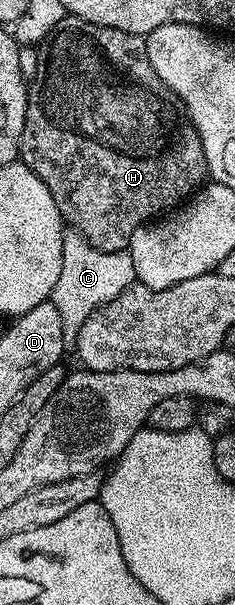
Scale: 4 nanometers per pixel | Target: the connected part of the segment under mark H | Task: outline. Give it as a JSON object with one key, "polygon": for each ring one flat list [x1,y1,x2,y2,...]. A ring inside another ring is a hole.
{"polygon":[[67,16,67,17,66,17,66,18,65,18,65,19,64,19,64,20,60,20,60,24,56,24,56,28,52,28,52,32,51,32,51,33,50,33,50,34,49,34,49,36,48,36,48,37,47,37,47,38,46,38,46,39,45,39,45,40,44,40,44,41,43,41,43,42,42,42,42,43,40,43,40,45,39,45,39,46,38,46,38,47,37,47,37,50,36,50,36,53,38,53,38,63,36,63,36,64,35,64,35,66,34,66,34,78,33,78,33,74,32,74,32,81,31,81,31,82,30,82,30,83,29,83,29,86,28,86,28,93,27,93,27,95,26,95,26,119,25,119,25,120,24,120,24,132,23,132,23,133,22,133,22,148,21,148,21,151,20,151,20,160,21,160,21,162,22,162,22,163,24,163,24,165,25,165,25,166,27,166,27,167,28,167,28,168,32,168,32,172,36,172,36,176,40,176,40,180,44,180,44,188,48,188,48,192,52,192,52,200,56,200,56,208,57,208,57,209,58,209,58,210,59,210,59,212,61,212,61,213,62,213,62,221,63,221,63,223,65,223,65,225,66,225,66,226,67,226,67,227,70,227,70,228,73,228,73,229,75,229,75,230,77,230,77,231,78,231,78,233,79,233,79,234,82,234,82,235,83,235,83,236,84,236,84,237,86,237,86,239,87,239,87,240,88,240,88,241,89,241,89,242,91,242,91,243,92,243,92,244,93,244,93,245,94,245,94,246,95,246,95,247,96,247,96,248,100,248,100,249,101,249,101,250,103,250,103,251,104,251,104,252,116,252,116,251,117,251,117,250,126,250,126,249,127,249,127,247,129,247,129,245,130,245,130,241,131,241,131,240,132,240,132,232,136,232,136,228,140,228,140,227,141,227,141,226,145,226,145,225,147,225,147,223,149,223,149,222,150,222,150,221,151,221,151,220,154,220,154,219,157,219,157,218,158,218,158,217,159,217,159,216,162,216,162,215,165,215,165,214,166,214,166,213,167,213,167,212,170,212,170,211,173,211,173,210,174,210,174,209,175,209,175,208,177,208,177,207,179,207,179,206,181,206,181,205,183,205,183,203,185,203,185,202,186,202,186,201,187,201,187,199,189,199,189,198,190,198,190,197,191,197,191,195,193,195,193,194,194,194,194,193,195,193,195,191,197,191,197,190,198,190,198,189,199,189,199,187,201,187,201,186,202,186,202,185,203,185,203,183,205,183,205,182,206,182,206,181,207,181,207,178,206,178,206,150,207,150,207,147,206,147,206,146,205,146,205,145,204,145,204,144,203,144,203,142,202,142,202,141,201,141,201,140,200,140,200,136,199,136,199,135,198,135,198,133,197,133,197,132,196,132,196,128,195,128,195,127,194,127,194,125,192,125,192,123,190,123,190,120,189,120,189,117,188,117,188,115,187,115,187,113,186,113,186,111,185,111,185,109,184,109,184,107,183,107,183,105,182,105,182,103,181,103,181,102,179,102,179,101,178,101,178,97,176,97,176,95,174,95,174,93,173,93,173,92,172,92,172,91,170,91,170,89,169,89,169,88,167,88,167,86,166,86,166,85,165,85,165,84,163,84,163,83,162,83,162,81,161,81,161,80,160,80,160,76,156,76,156,72,155,72,155,71,154,71,154,69,153,69,153,68,152,68,152,60,148,60,148,52,147,52,147,51,146,51,146,40,145,40,145,37,143,37,143,35,141,35,141,34,133,34,133,33,132,33,132,32,124,32,124,31,123,31,123,30,121,30,121,29,120,29,120,28,108,28,108,27,107,27,107,26,101,26,101,25,100,25,100,24,92,24,92,23,91,23,91,22,89,22,89,21,88,21,88,20,84,20,84,19,83,19,83,18,76,18,76,17,73,17,73,16]]}

